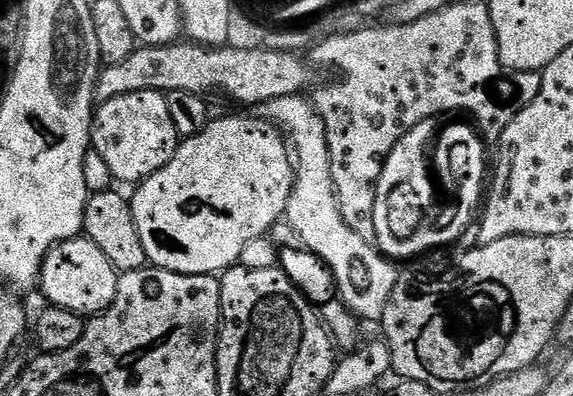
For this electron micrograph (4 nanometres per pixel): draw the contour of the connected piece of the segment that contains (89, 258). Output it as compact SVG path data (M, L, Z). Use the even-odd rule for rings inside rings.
M80 237L58 243L51 248L39 270L37 287L40 292L43 290L46 302L50 306L69 309L84 317L94 317L107 310L107 306L113 301L118 280L119 275L115 267L109 265L105 253L101 253L101 249L93 245L93 241Z

